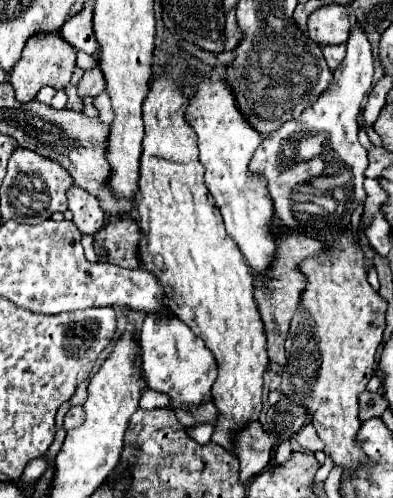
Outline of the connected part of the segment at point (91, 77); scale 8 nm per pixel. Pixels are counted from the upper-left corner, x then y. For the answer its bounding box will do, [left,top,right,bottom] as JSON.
[77,66,105,98]

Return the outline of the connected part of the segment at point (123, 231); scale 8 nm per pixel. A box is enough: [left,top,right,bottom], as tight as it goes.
[93,218,141,268]

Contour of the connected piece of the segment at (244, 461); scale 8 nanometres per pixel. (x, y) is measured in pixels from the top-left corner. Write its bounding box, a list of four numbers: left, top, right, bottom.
[235,422,275,482]

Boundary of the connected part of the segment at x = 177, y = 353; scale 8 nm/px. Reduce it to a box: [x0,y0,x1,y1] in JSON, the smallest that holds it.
[139,314,217,408]

